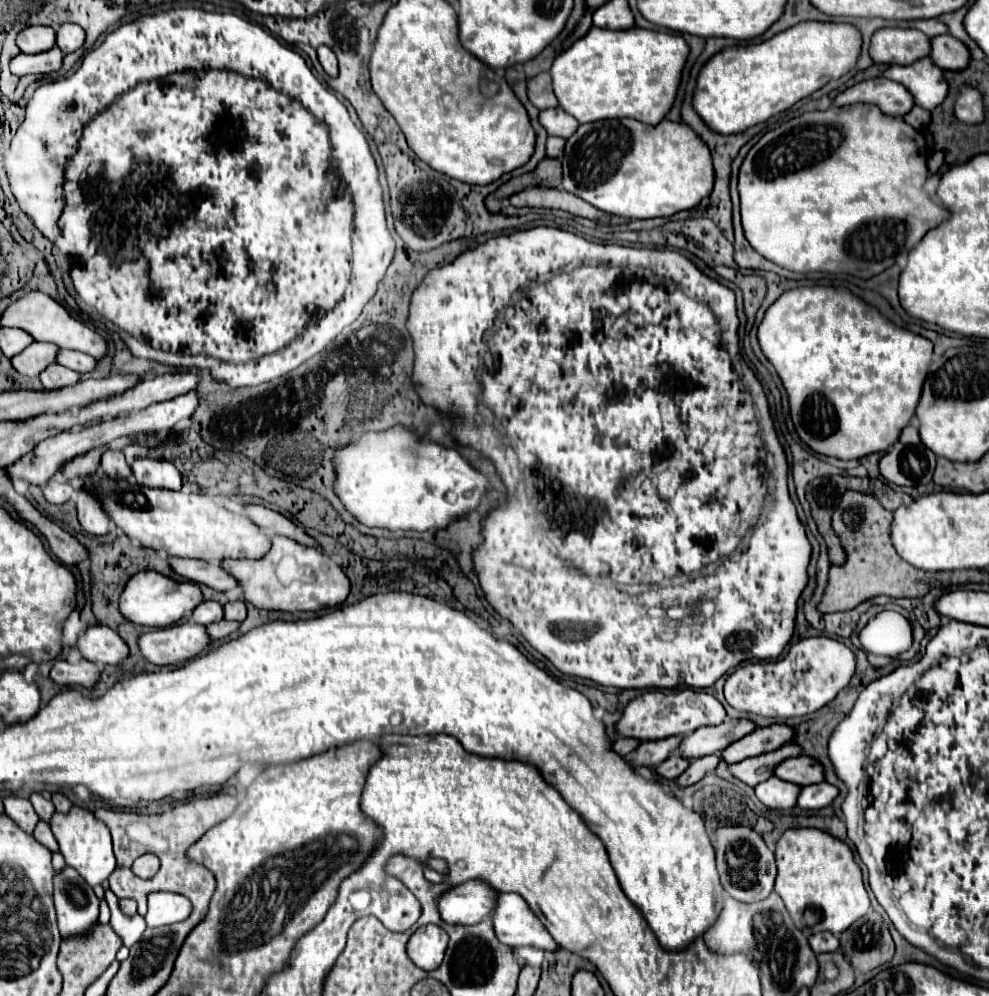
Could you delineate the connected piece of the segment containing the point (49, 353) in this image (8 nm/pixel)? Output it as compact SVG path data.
M34 341L22 353L12 357L12 365L22 375L38 377L48 365L56 363L58 351L60 349L54 343L38 343L38 341Z

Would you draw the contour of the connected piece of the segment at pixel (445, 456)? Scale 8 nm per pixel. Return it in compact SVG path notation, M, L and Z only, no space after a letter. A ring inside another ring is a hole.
M392 427L382 433L362 431L352 437L348 445L340 445L334 455L336 465L336 483L334 489L340 495L344 507L354 513L354 517L370 527L388 527L398 529L442 529L444 525L458 519L458 515L470 513L480 503L482 493L486 491L486 477L474 471L455 449L442 449L436 443L422 441L416 433L406 429Z

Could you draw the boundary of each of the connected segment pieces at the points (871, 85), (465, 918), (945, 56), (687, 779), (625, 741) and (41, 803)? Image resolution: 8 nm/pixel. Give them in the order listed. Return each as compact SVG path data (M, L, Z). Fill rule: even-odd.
M876 77L876 79L856 83L834 99L836 105L852 105L852 103L860 103L860 101L874 103L884 113L896 115L896 117L906 115L906 111L910 111L914 107L914 99L910 97L910 91L906 93L906 87L902 87L900 83L894 83L892 79L886 79L886 77Z
M460 883L440 897L438 909L446 923L476 925L494 911L494 897L498 893L486 883Z
M944 33L932 39L932 53L930 57L934 59L934 63L942 69L950 69L950 71L958 71L964 69L970 63L970 51L968 47L958 41L956 37Z
M706 755L706 757L698 757L690 763L690 767L678 777L678 785L682 787L688 787L688 785L694 785L696 781L700 781L706 773L714 771L720 763L720 755Z
M620 737L616 743L614 743L614 751L622 757L626 757L630 751L634 751L642 741L634 739L634 737Z
M30 793L30 803L34 805L34 809L36 809L36 813L38 813L38 817L42 819L42 821L50 821L50 817L52 817L52 813L54 813L54 805L52 805L52 801L48 801L48 799L44 799L40 793Z

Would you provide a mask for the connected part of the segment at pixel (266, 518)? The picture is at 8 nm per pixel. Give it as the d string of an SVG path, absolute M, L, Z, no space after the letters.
M248 505L246 513L250 519L254 519L254 523L258 523L258 527L262 527L270 535L284 535L284 537L290 537L302 545L310 545L310 547L320 549L320 545L314 537L306 535L306 531L300 525L296 525L294 521L290 521L288 517L284 517L278 511L266 509L262 505Z

